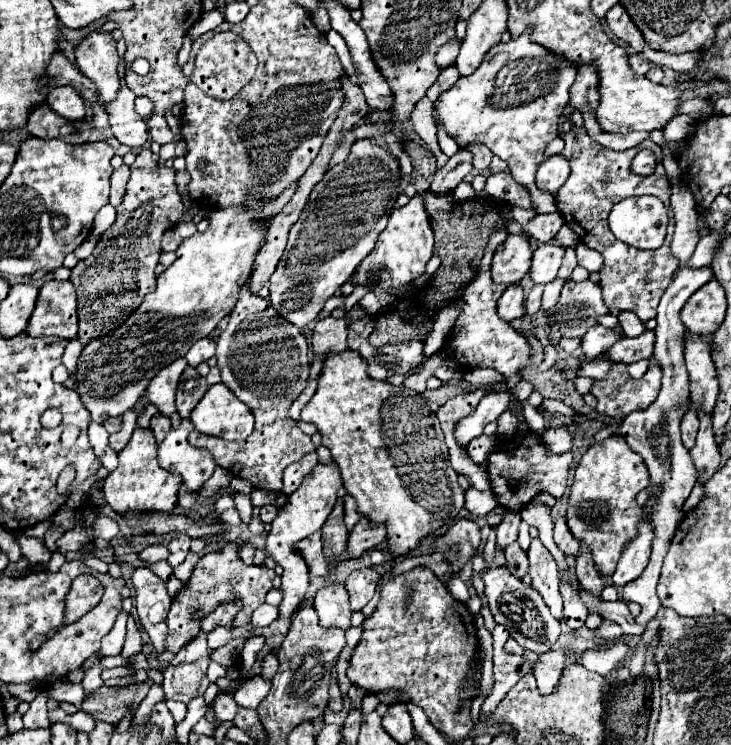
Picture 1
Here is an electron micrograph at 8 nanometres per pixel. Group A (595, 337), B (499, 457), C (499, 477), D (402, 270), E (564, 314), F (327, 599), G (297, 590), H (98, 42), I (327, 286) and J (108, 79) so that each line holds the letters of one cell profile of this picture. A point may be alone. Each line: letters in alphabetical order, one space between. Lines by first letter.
A
B C
D
E
F
G
H J
I

